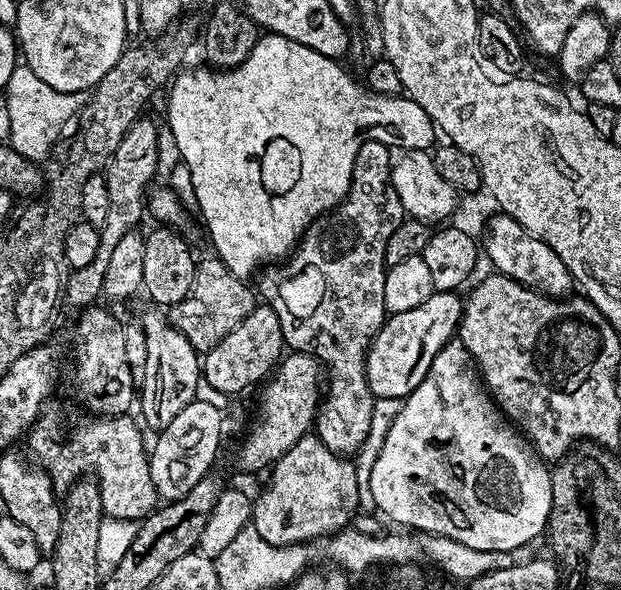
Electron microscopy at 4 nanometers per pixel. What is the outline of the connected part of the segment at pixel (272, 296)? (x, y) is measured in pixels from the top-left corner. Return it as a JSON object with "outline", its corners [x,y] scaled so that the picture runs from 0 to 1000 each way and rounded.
{"outline":[[[585,241],[576,251],[576,264],[570,264],[570,292],[560,329],[546,349],[496,383],[456,449],[433,449],[415,464],[417,497],[448,536],[448,549],[454,549],[459,588],[470,597],[493,597],[506,603],[525,629],[525,659],[509,697],[506,736],[519,746],[519,753],[525,753],[525,759],[549,773],[572,773],[583,759],[596,732],[596,708],[607,678],[589,637],[589,610],[593,592],[622,544],[622,407],[628,407],[628,393],[641,388],[654,369],[641,325],[634,325],[633,273],[634,261],[625,256],[622,242]]]}

